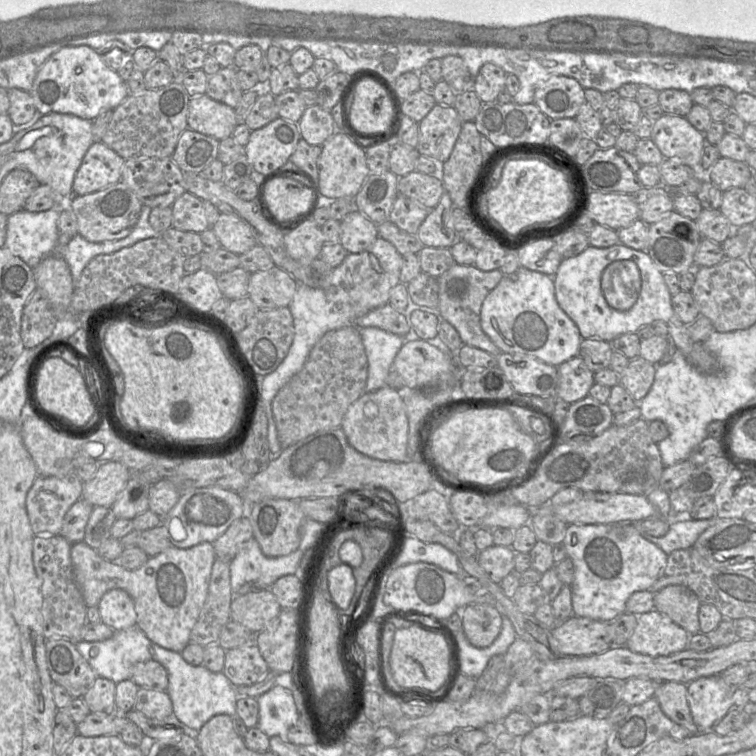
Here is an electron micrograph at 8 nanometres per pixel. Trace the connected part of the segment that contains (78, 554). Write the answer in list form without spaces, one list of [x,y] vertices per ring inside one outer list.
[[[84,541],[72,544],[74,577],[86,606],[98,606],[103,595],[112,589],[126,591],[134,601],[136,626],[155,644],[181,653],[208,596],[212,566],[216,560],[213,543],[202,542],[191,548],[170,546],[136,570],[128,570],[116,561],[108,561]]]

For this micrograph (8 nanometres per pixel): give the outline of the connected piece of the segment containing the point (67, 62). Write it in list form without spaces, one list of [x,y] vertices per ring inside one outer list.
[[[81,45],[62,48],[48,58],[38,71],[29,93],[42,115],[73,114],[94,120],[101,112],[119,106],[129,95],[129,90],[118,72],[110,69],[94,49]]]

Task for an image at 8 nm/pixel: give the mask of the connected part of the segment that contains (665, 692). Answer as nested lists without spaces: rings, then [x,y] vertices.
[[[674,681],[658,683],[654,697],[672,721],[687,729],[692,735],[699,734],[687,700],[687,684]]]

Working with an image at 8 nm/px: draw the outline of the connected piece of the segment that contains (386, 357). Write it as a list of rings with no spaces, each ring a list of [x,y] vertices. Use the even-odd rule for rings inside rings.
[[[377,327],[359,328],[368,361],[368,376],[364,392],[372,392],[386,385],[394,359],[407,338]]]

